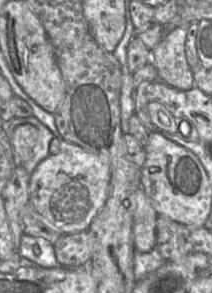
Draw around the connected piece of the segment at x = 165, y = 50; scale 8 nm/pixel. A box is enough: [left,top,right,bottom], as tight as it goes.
[151,24,195,90]

